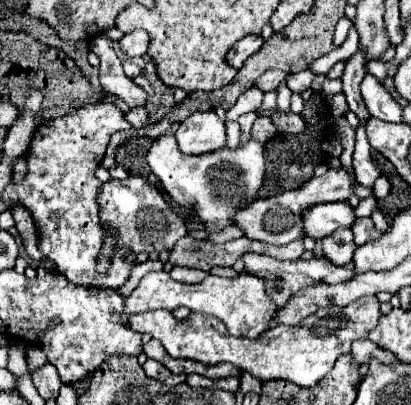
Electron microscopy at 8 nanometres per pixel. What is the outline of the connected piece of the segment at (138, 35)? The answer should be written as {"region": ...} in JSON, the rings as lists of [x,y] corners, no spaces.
{"region":[[[135,29],[133,33],[125,34],[125,37],[119,41],[119,47],[131,57],[141,57],[149,49],[149,33],[145,29]]]}

